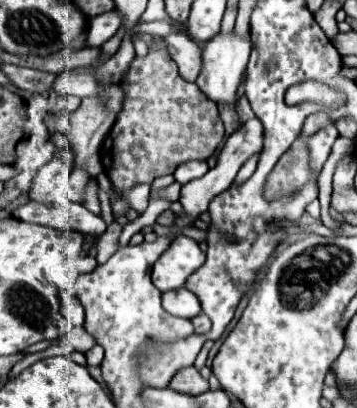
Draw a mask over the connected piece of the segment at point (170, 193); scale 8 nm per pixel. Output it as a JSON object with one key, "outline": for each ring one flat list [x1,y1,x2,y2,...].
{"outline":[[173,183,173,185,169,185,167,189,153,191,153,193,151,193,151,199,163,197,163,199,169,199,169,201,177,201,177,199,179,199,179,189,181,189,181,185,179,185,179,183]]}

